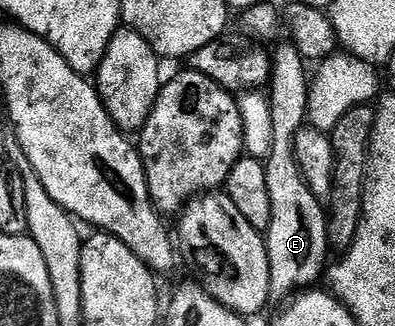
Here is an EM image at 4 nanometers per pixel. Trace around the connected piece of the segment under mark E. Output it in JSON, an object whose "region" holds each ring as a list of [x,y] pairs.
{"region":[[[286,40],[275,49],[272,54],[270,67],[270,81],[268,83],[268,101],[270,103],[270,119],[274,135],[270,141],[270,156],[265,159],[264,165],[267,176],[268,197],[271,201],[271,223],[265,230],[264,237],[267,246],[268,268],[271,272],[271,299],[289,299],[307,288],[313,287],[318,277],[323,277],[327,269],[326,254],[328,255],[328,243],[326,240],[327,211],[323,203],[308,188],[304,176],[300,172],[298,162],[294,159],[294,137],[296,132],[307,125],[306,113],[310,110],[310,82],[306,79],[307,63],[302,53],[294,46],[293,41]]]}

